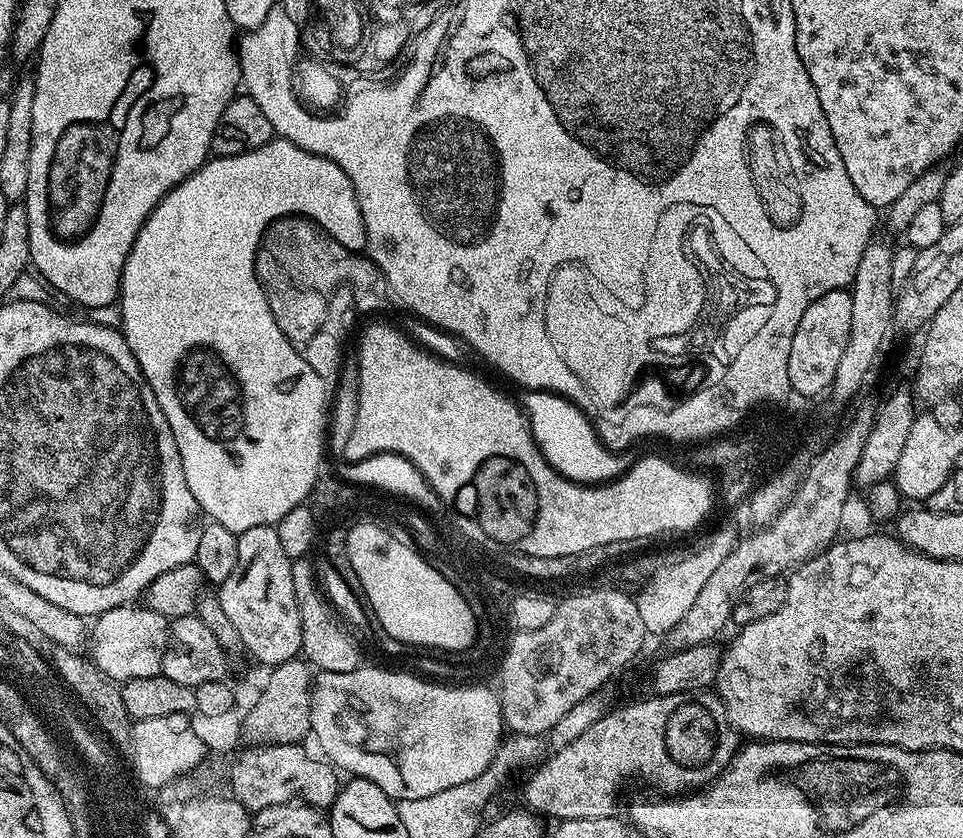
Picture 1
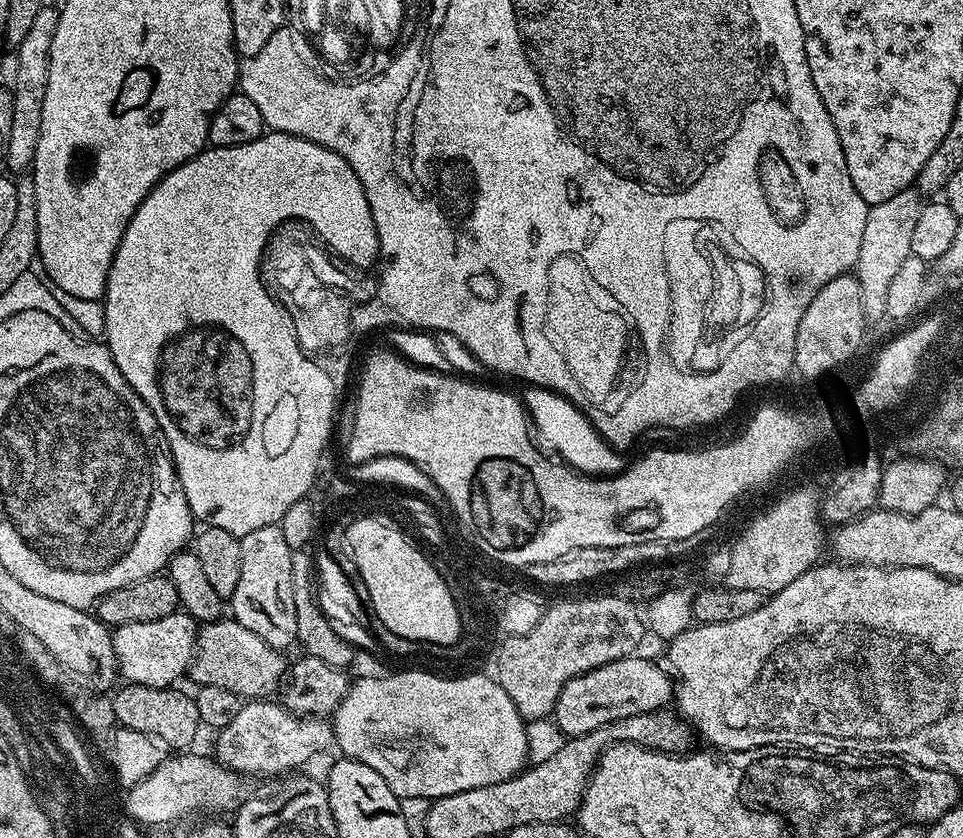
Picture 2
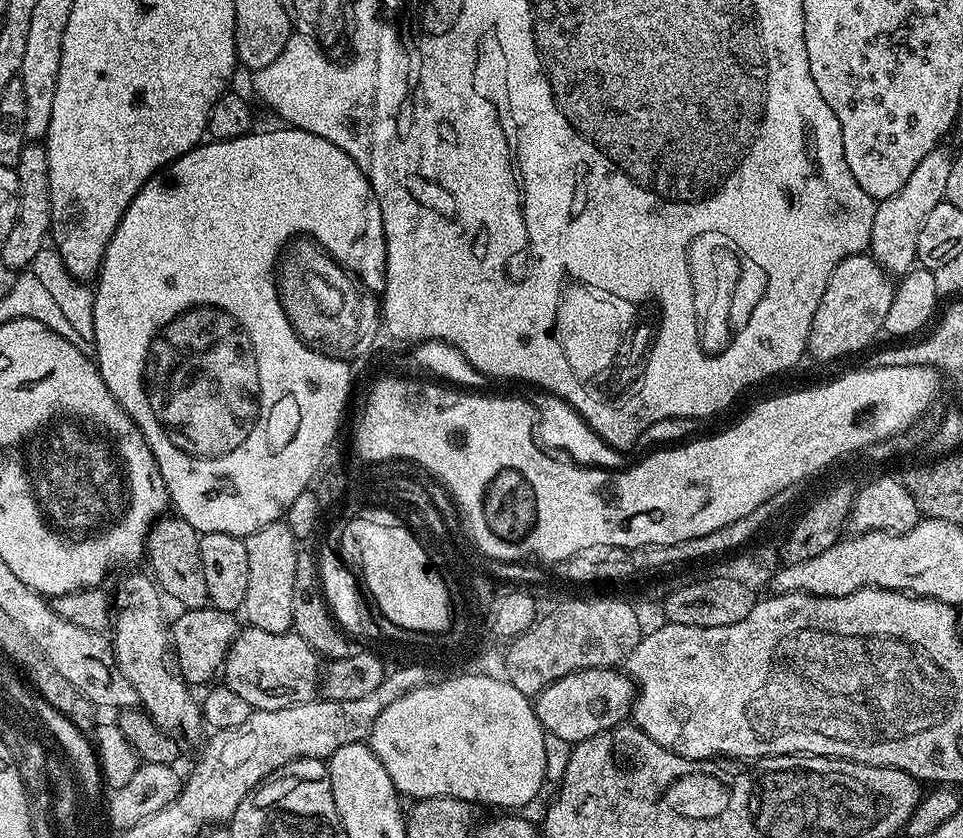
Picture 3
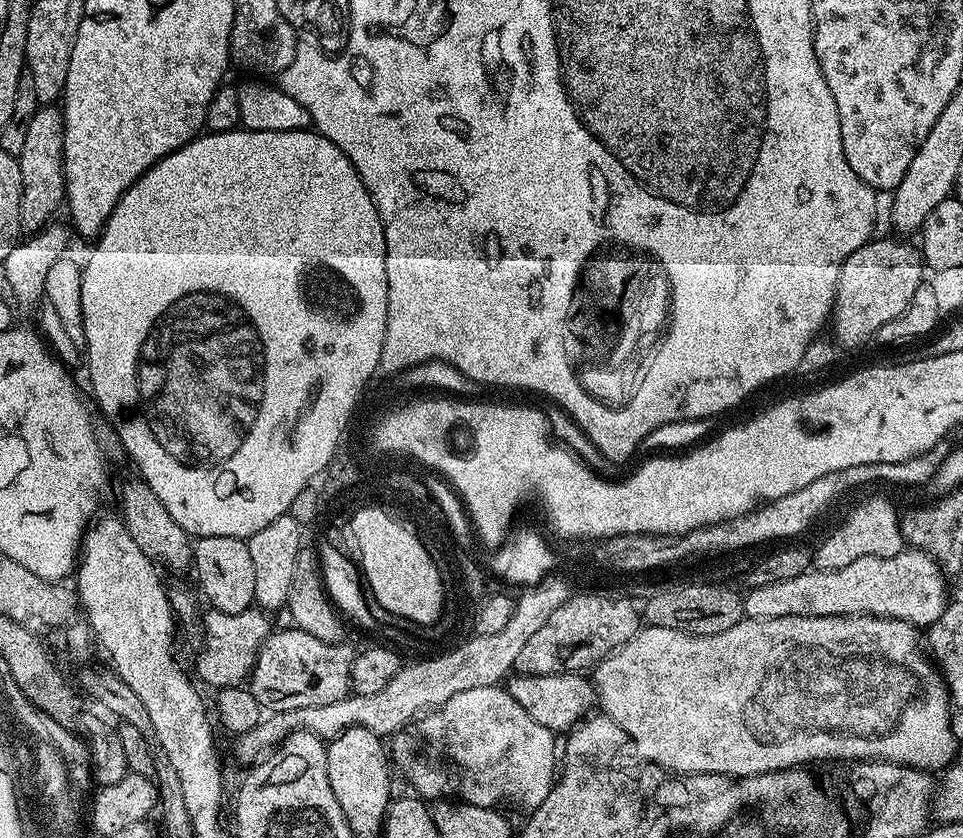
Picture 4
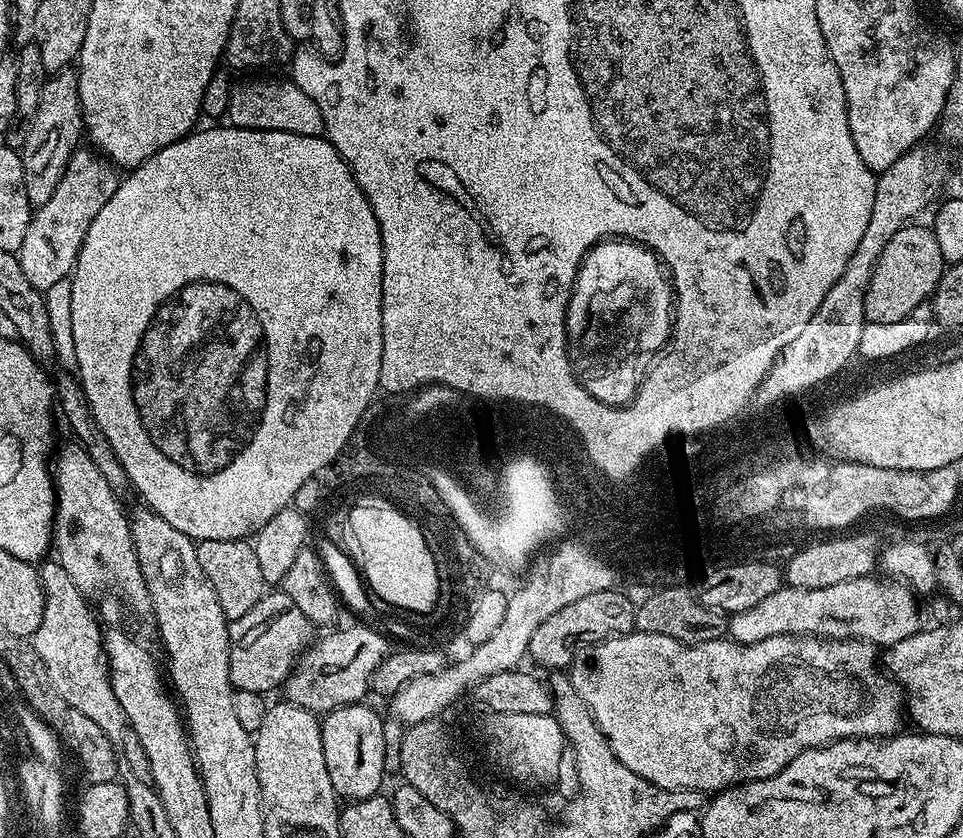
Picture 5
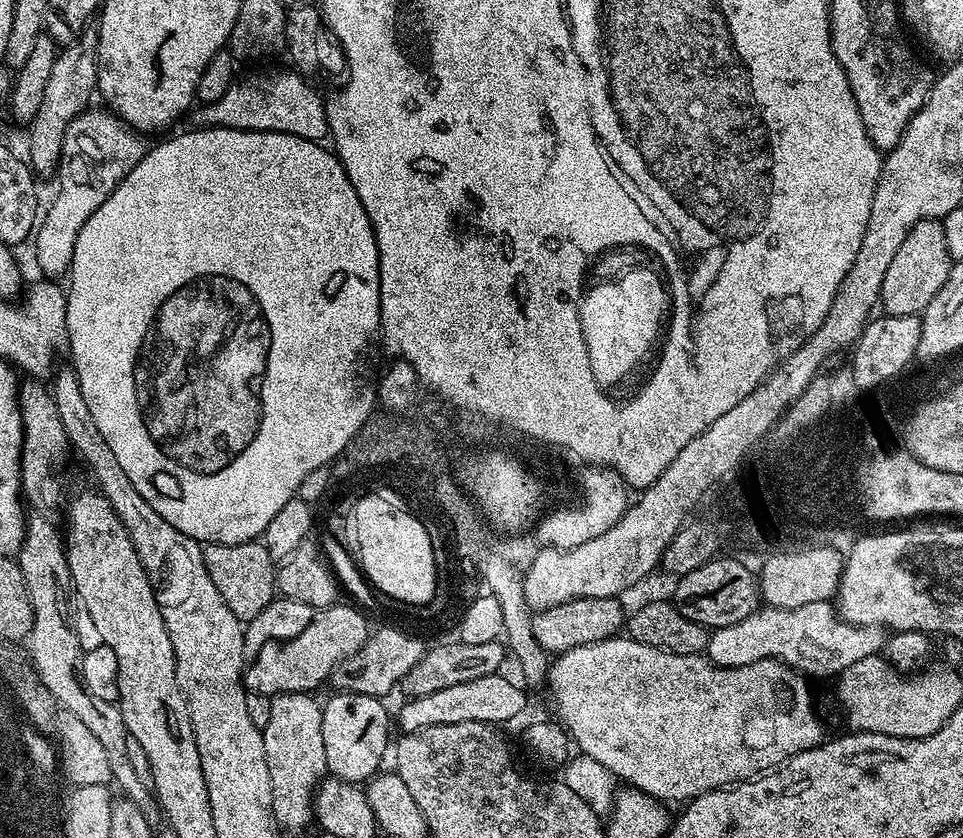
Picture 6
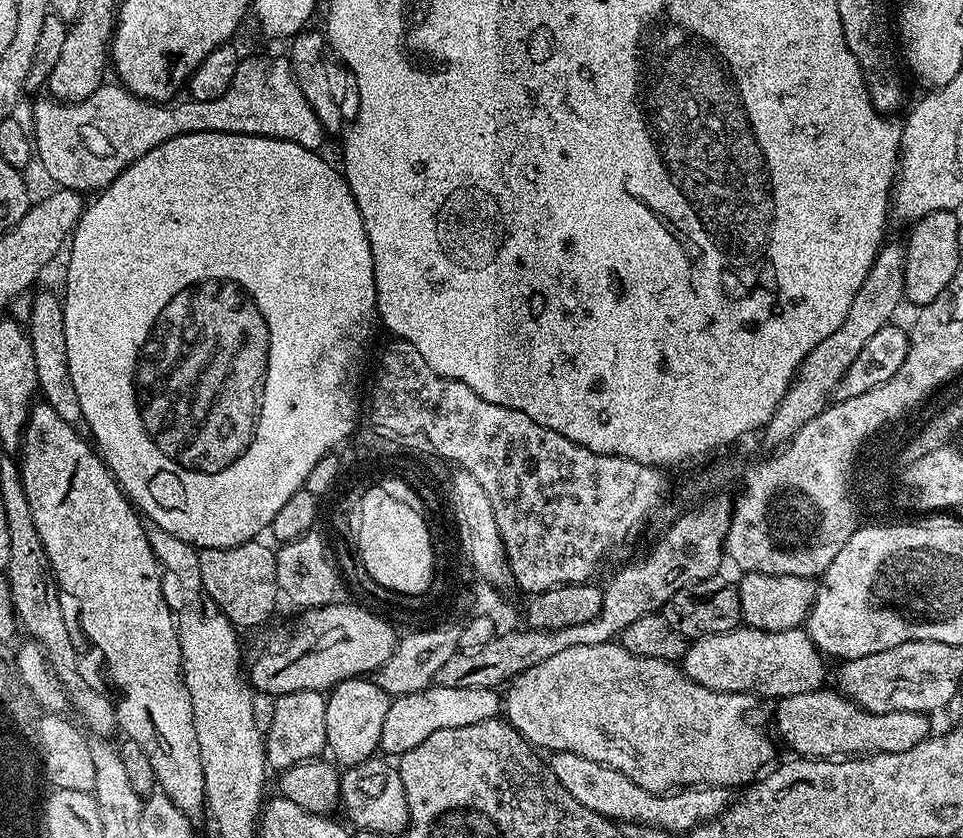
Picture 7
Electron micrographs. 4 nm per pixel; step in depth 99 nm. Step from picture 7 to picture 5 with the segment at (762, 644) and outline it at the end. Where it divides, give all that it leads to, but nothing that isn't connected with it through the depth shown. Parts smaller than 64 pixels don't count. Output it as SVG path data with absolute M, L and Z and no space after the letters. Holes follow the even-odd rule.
M875 575L854 578L850 582L838 582L838 586L822 586L821 588L794 588L783 586L774 594L758 602L745 612L733 615L727 621L726 632L738 644L753 644L775 636L819 636L828 638L833 635L836 620L849 628L851 635L858 640L866 640L873 646L891 646L902 642L902 638L910 638L921 631L920 612L916 609L917 593L909 585L897 582L892 578L879 578Z

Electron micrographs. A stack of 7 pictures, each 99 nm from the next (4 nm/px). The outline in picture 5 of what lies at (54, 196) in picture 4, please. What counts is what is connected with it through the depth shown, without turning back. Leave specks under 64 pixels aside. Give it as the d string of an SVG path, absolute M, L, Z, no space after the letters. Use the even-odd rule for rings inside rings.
M72 70L49 75L42 86L38 110L28 120L28 133L22 149L26 198L34 206L50 202L54 190L58 190L58 182L62 182L62 174L66 174L70 158L76 153L84 135L84 113L80 111L79 75Z

